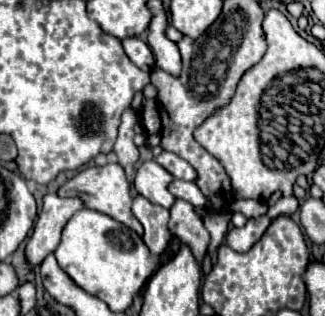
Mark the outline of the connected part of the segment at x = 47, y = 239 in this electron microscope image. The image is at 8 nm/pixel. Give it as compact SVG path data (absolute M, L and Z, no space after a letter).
M47 194L43 198L43 210L25 248L27 268L39 266L47 254L55 252L61 242L61 230L81 208L85 208L81 198L61 198L57 194Z

